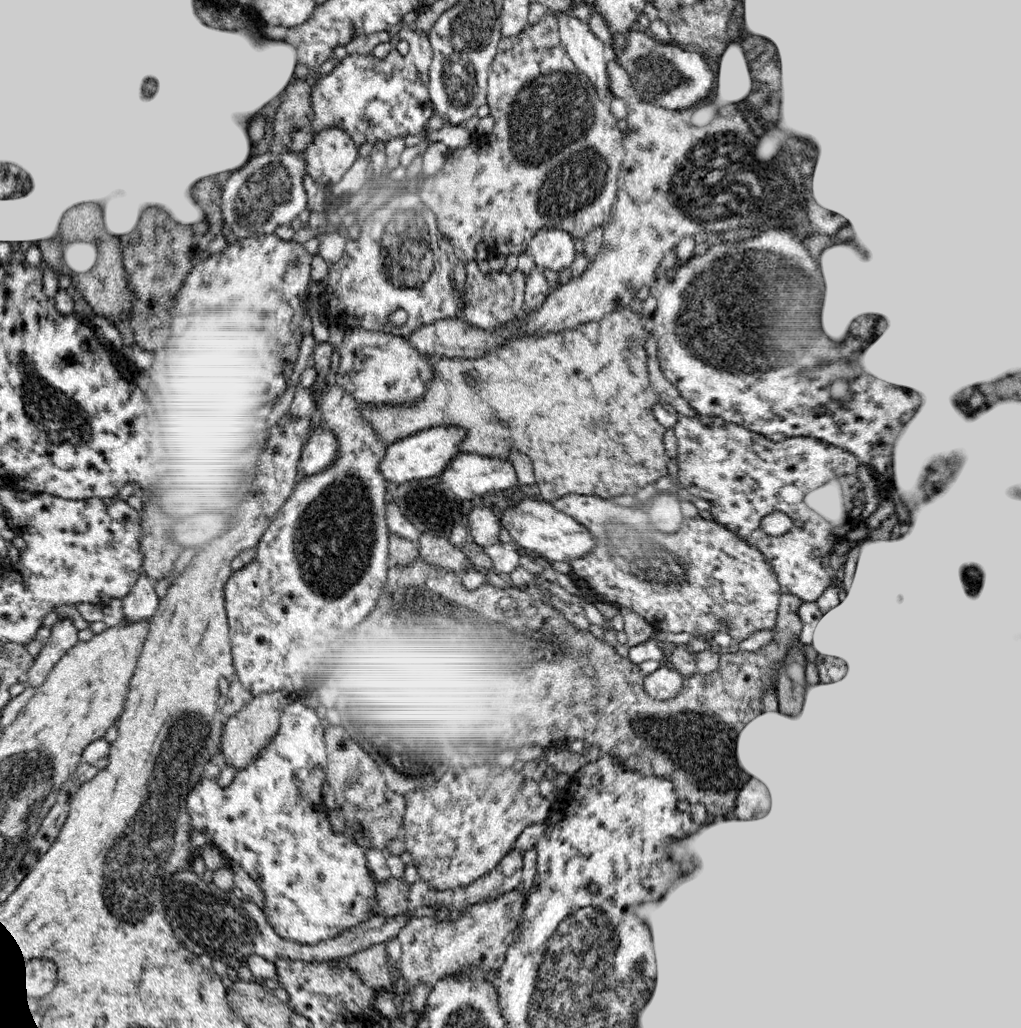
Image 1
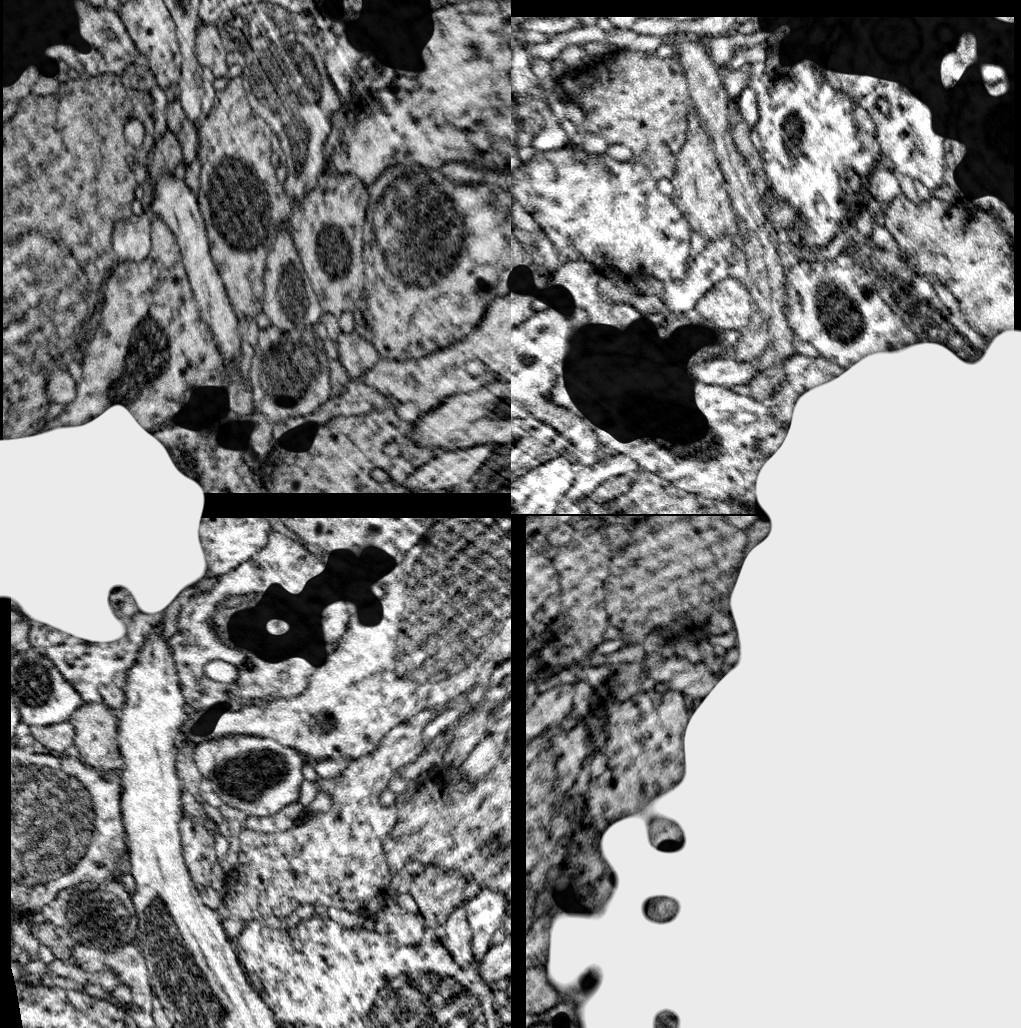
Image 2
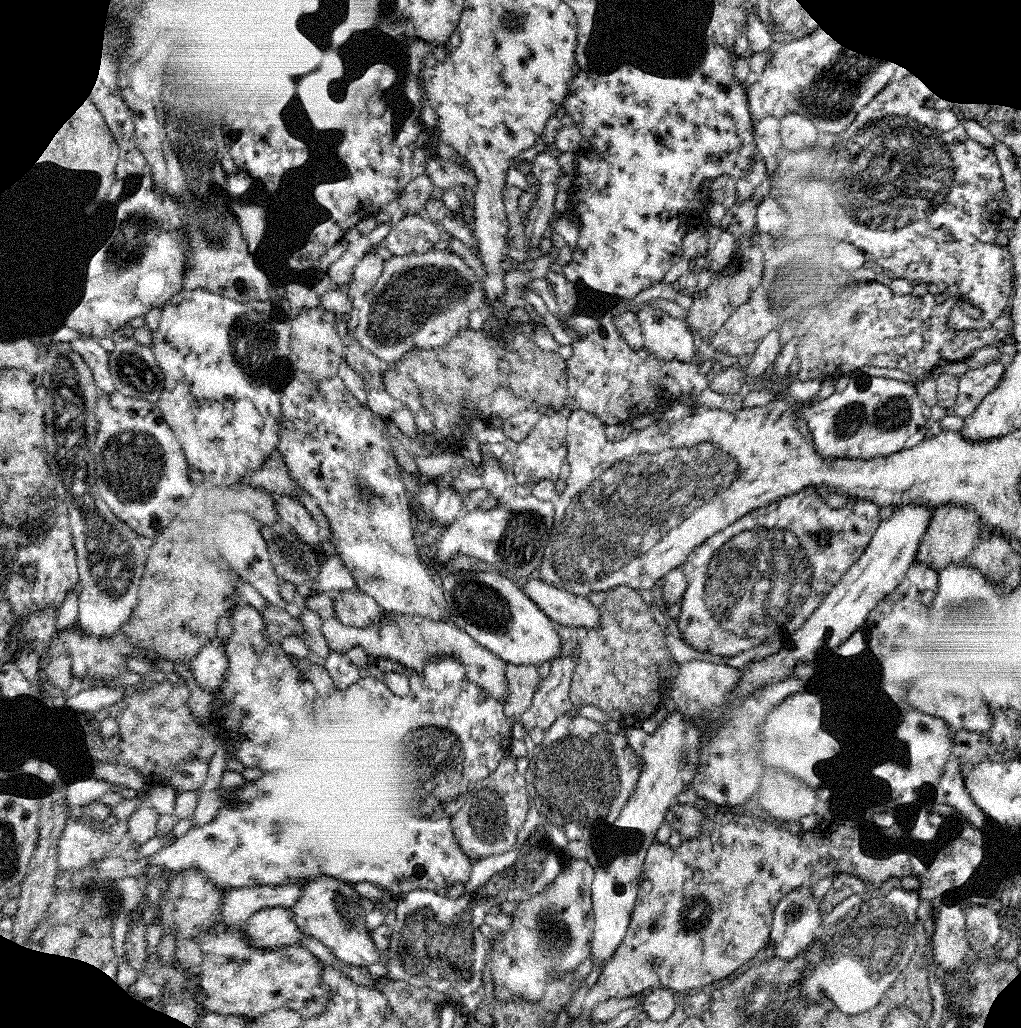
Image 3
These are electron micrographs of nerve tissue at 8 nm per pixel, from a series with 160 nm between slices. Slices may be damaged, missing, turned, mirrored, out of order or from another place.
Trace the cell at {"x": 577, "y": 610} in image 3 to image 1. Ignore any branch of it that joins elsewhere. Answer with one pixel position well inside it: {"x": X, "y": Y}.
{"x": 472, "y": 475}

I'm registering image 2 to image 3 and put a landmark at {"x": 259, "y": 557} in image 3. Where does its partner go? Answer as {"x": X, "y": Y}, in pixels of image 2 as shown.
{"x": 697, "y": 315}

